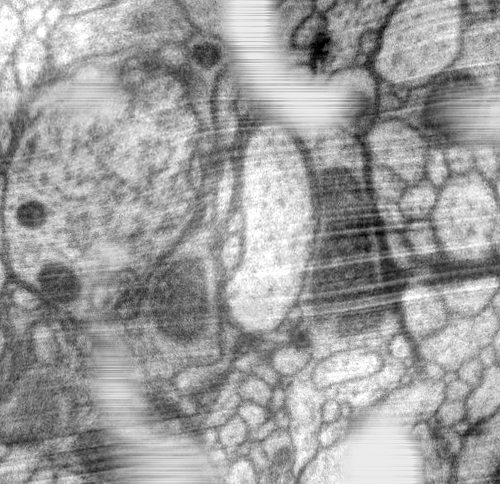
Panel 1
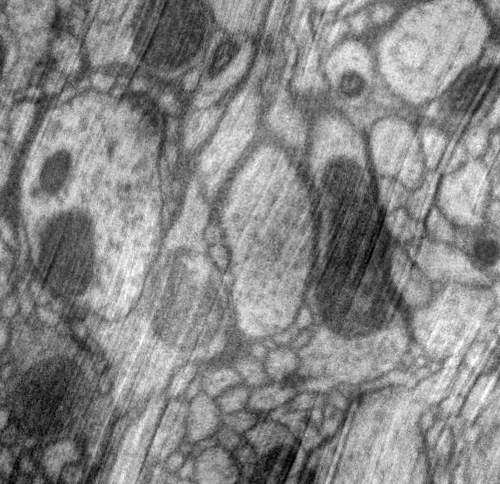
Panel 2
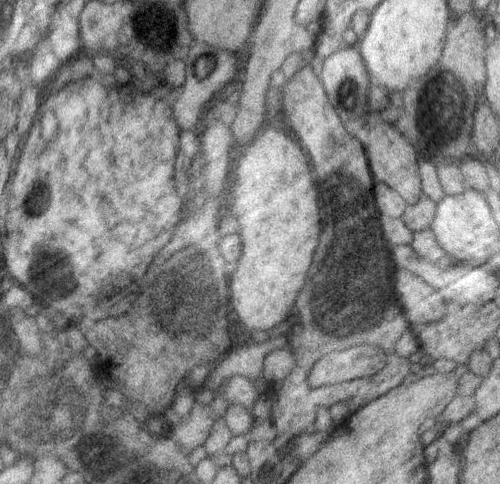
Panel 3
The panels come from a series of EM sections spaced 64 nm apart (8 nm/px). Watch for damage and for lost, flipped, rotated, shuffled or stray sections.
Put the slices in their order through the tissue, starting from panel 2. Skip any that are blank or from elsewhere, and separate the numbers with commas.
2, 3, 1

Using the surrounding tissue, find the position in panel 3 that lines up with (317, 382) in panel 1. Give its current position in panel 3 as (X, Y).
(306, 388)

